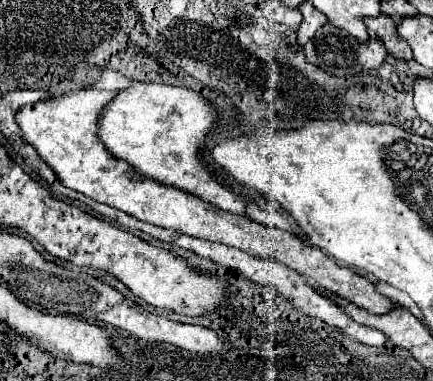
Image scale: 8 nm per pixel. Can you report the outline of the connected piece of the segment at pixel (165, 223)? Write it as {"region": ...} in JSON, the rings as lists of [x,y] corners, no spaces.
{"region":[[[85,88],[77,92],[67,92],[47,102],[37,102],[35,106],[25,106],[17,112],[17,124],[21,126],[23,140],[35,146],[39,156],[55,170],[55,174],[67,188],[77,190],[117,210],[123,210],[153,226],[171,228],[181,234],[211,242],[221,242],[225,246],[239,248],[259,258],[275,258],[291,270],[297,270],[301,276],[307,276],[307,280],[311,280],[319,288],[325,288],[327,292],[345,298],[371,314],[387,314],[395,308],[395,302],[377,292],[373,282],[369,282],[347,266],[339,266],[333,258],[329,258],[315,246],[311,248],[299,236],[283,232],[275,226],[253,222],[245,216],[225,212],[197,196],[191,196],[189,192],[145,178],[125,160],[113,158],[111,152],[107,152],[107,148],[103,146],[103,142],[99,142],[97,138],[97,124],[103,108],[107,106],[107,102],[113,100],[115,94],[119,92]]]}

